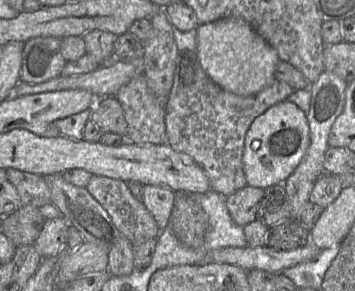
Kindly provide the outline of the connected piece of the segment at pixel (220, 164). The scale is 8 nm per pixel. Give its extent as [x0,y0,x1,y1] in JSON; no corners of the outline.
[165,51,294,196]

